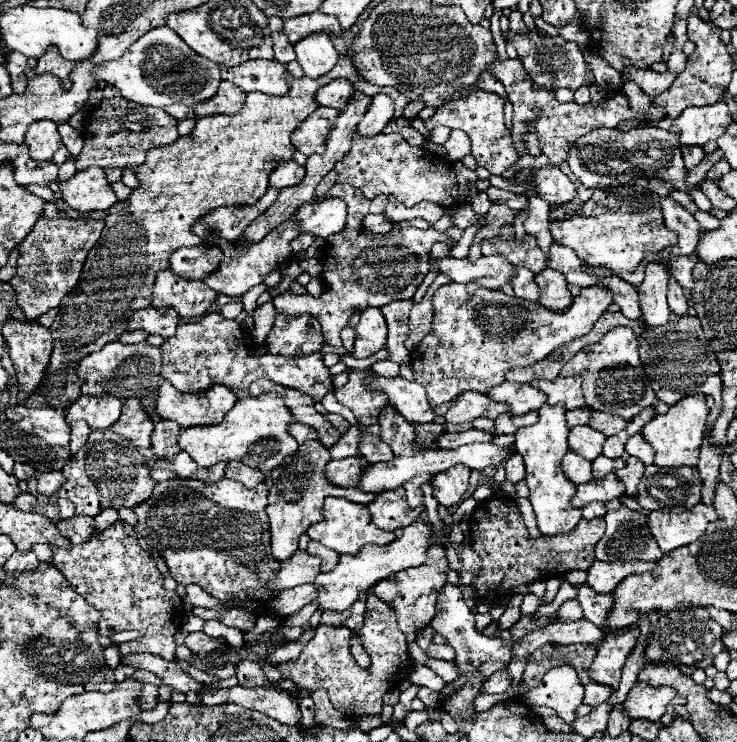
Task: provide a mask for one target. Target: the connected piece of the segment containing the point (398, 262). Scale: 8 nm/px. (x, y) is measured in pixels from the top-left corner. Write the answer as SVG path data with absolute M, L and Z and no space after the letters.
M336 183L330 189L330 197L338 197L346 201L348 205L348 221L346 227L340 233L334 233L334 237L328 237L326 247L322 249L326 261L321 261L322 293L320 297L302 293L280 293L274 297L274 305L278 313L288 315L312 315L322 325L324 341L332 347L342 347L340 331L348 325L348 319L356 311L364 311L366 307L382 307L386 303L398 301L398 299L410 299L426 273L430 249L436 241L452 243L444 233L438 233L434 229L416 229L416 227L398 227L386 235L370 233L362 227L364 217L370 209L370 199L360 193L360 189L352 185Z

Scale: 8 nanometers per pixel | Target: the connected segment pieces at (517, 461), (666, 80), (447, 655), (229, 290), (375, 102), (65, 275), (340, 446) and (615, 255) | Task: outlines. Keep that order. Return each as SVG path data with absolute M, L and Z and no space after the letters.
M512 453L506 463L504 463L504 469L506 469L506 479L512 481L512 483L518 483L524 479L524 463L522 463L522 457L518 453Z
M628 69L628 77L632 77L632 81L636 81L640 85L640 89L644 93L648 93L648 97L658 97L662 91L666 91L672 81L676 79L676 73L666 69L662 73L654 71L654 69Z
M430 643L430 647L428 647L426 653L428 653L428 657L434 657L434 659L446 659L446 661L452 661L452 659L456 657L454 649L452 649L448 643L444 643L444 645Z
M286 221L282 225L278 225L276 229L272 229L264 241L256 243L256 245L250 245L250 247L244 247L244 249L236 249L234 243L228 243L226 239L220 239L216 241L216 245L220 247L222 251L222 261L218 265L218 269L204 279L204 285L208 285L212 291L216 293L222 293L222 295L230 295L230 297L240 297L244 295L250 287L258 285L264 281L264 277L276 269L276 267L282 267L284 263L288 263L292 259L292 249L290 249L290 241L294 237L298 237L300 233L296 231L296 225L292 225L292 221Z
M374 95L372 97L372 105L368 107L368 113L364 113L364 119L358 125L358 133L362 137L374 137L378 135L386 123L392 119L394 115L394 101L388 95Z
M40 217L36 229L20 243L18 251L18 271L10 279L10 285L18 293L18 303L28 319L38 319L52 307L58 307L62 297L78 283L82 265L88 251L100 239L104 221L96 219L70 219L70 217Z
M350 427L336 445L332 445L330 449L330 455L332 459L344 459L344 457L352 457L352 455L358 455L358 435L360 435L360 429L358 427Z
M640 185L594 189L590 201L572 215L562 221L550 221L550 233L556 243L574 249L582 263L592 267L604 265L614 273L634 271L648 253L676 245L676 233L664 229L660 197Z

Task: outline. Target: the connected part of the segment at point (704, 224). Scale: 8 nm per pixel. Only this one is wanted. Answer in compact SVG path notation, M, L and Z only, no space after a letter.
M696 211L694 213L694 217L696 217L696 221L700 223L700 227L702 229L716 229L718 225L720 225L720 221L714 217L714 215L710 215L710 213L704 213L704 211Z

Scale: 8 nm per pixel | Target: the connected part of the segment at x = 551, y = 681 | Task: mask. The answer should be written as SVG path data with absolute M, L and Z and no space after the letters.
M568 665L550 669L542 683L524 695L524 703L528 707L550 707L554 709L566 723L576 719L576 709L584 699L584 685L580 685L576 671Z

